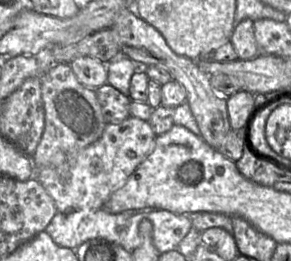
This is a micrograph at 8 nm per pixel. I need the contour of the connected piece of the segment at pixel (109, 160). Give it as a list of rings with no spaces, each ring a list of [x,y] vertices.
[[[128,117],[122,122],[106,125],[102,136],[93,144],[72,153],[58,167],[48,167],[36,170],[35,177],[48,195],[53,199],[58,212],[70,213],[77,210],[96,210],[104,208],[110,195],[119,188],[135,169],[152,151],[157,135],[149,122],[136,117]]]

